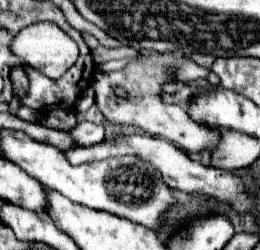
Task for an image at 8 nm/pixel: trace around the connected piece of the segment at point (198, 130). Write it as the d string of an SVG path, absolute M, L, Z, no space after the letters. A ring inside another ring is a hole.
M139 50L139 54L141 54L141 58L130 61L119 71L95 74L91 88L95 92L95 104L101 110L101 114L105 116L105 120L109 124L141 128L143 132L147 132L151 136L159 136L159 138L173 142L175 146L179 146L185 152L203 152L203 150L213 152L221 142L221 134L203 124L193 122L187 114L183 114L181 106L167 106L159 98L161 86L165 82L175 82L175 80L187 82L187 80L195 80L195 78L207 78L209 70L195 64L189 58L175 56L169 52L159 54L159 52L150 50ZM113 86L125 86L125 90L129 90L129 102L121 102L121 98L117 98L113 94Z

